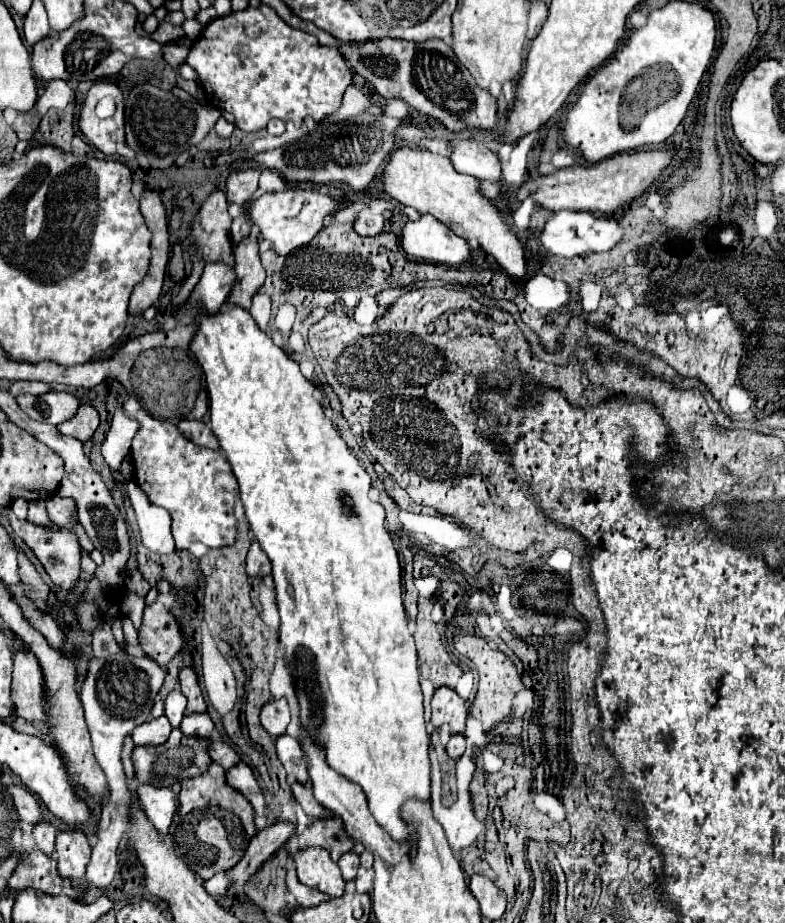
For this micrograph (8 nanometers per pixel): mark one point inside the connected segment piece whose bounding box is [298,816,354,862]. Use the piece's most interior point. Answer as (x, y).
(329, 832)

